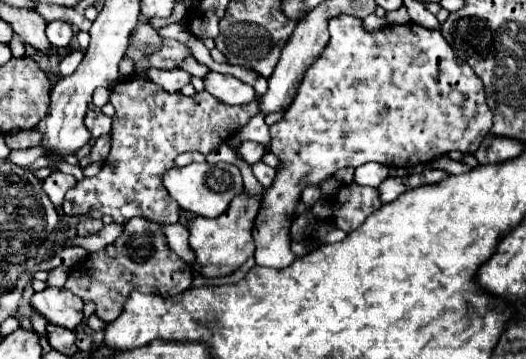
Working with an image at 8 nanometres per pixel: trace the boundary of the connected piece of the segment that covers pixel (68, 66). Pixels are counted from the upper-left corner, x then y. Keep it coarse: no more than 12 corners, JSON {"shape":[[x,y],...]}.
{"shape":[[69,53],[59,63],[61,77],[71,75],[83,59],[81,53]]}

